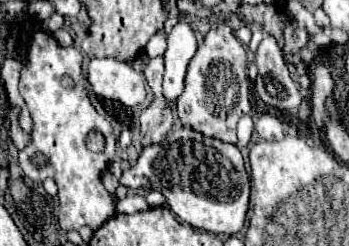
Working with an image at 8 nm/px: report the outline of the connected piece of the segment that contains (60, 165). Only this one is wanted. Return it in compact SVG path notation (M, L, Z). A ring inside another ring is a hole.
M25 16L25 20L19 24L19 38L27 44L27 56L25 64L21 68L19 78L19 92L29 108L33 130L31 140L25 150L19 152L19 164L27 178L35 182L43 182L45 178L53 178L59 188L59 226L69 230L79 230L81 226L91 226L97 230L105 220L109 220L115 210L113 202L101 184L101 174L109 166L109 162L115 156L115 144L117 138L113 134L111 124L93 108L81 74L81 62L83 54L75 46L59 46L57 40L51 36L51 32L43 30L39 22ZM69 74L75 80L75 88L63 88L61 76ZM91 130L99 130L105 136L105 148L103 152L89 152L85 146L85 138ZM37 152L43 152L49 158L49 166L37 168L33 164L33 156Z

